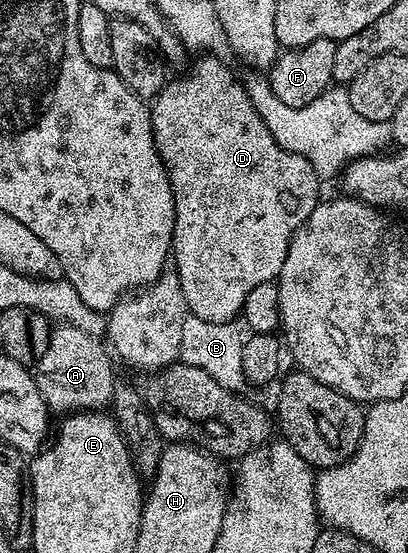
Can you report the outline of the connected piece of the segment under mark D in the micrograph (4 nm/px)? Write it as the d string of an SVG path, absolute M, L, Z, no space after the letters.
M209 53L203 54L190 67L187 75L182 75L179 79L171 78L158 98L153 100L149 108L150 124L154 130L154 140L156 149L162 158L162 164L166 166L166 172L172 185L174 194L174 242L172 244L172 267L178 273L180 289L184 289L184 301L189 314L202 318L206 322L228 323L237 320L242 313L244 297L255 285L261 283L273 283L278 278L280 269L284 265L284 257L288 257L288 245L298 224L308 221L312 209L320 201L318 186L320 180L318 174L308 165L304 157L296 153L288 153L274 140L272 133L268 133L268 125L260 121L260 113L256 113L256 105L248 97L243 80L237 79L228 68L222 64L221 58Z

